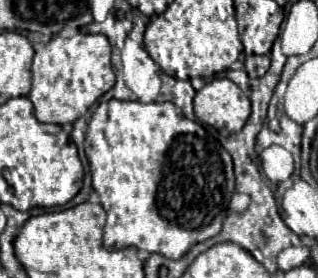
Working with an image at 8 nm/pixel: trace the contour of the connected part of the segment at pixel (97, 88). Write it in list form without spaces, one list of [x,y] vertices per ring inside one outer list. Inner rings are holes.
[[[77,33],[69,39],[51,39],[53,47],[35,53],[33,59],[33,87],[29,99],[35,107],[35,117],[41,123],[75,123],[89,107],[115,85],[115,73],[111,69],[111,45],[105,35]]]

